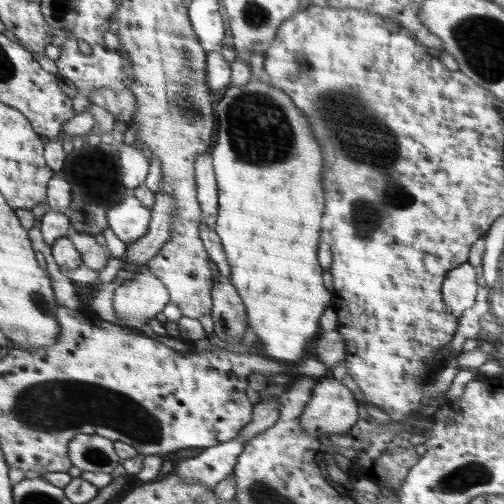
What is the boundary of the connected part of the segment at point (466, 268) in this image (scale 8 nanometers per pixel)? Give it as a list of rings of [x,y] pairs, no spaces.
[[[469,262],[451,270],[442,283],[446,312],[459,320],[460,316],[474,305],[476,287],[476,271]]]

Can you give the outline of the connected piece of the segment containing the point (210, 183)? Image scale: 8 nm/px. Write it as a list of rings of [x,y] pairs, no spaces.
[[[207,150],[204,154],[200,154],[195,162],[195,181],[198,183],[200,206],[213,223],[218,214],[217,182],[213,171],[213,160],[209,154],[210,150]]]

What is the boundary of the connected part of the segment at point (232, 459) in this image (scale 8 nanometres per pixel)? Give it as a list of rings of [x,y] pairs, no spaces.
[[[236,436],[232,441],[204,449],[202,454],[178,462],[177,474],[188,483],[194,480],[214,488],[224,477],[233,474],[245,444],[242,438]]]

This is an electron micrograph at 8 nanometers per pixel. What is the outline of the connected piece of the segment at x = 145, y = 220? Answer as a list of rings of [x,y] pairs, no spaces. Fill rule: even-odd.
[[[133,194],[126,195],[118,205],[112,205],[107,214],[109,228],[127,245],[142,238],[149,229],[151,209]]]

